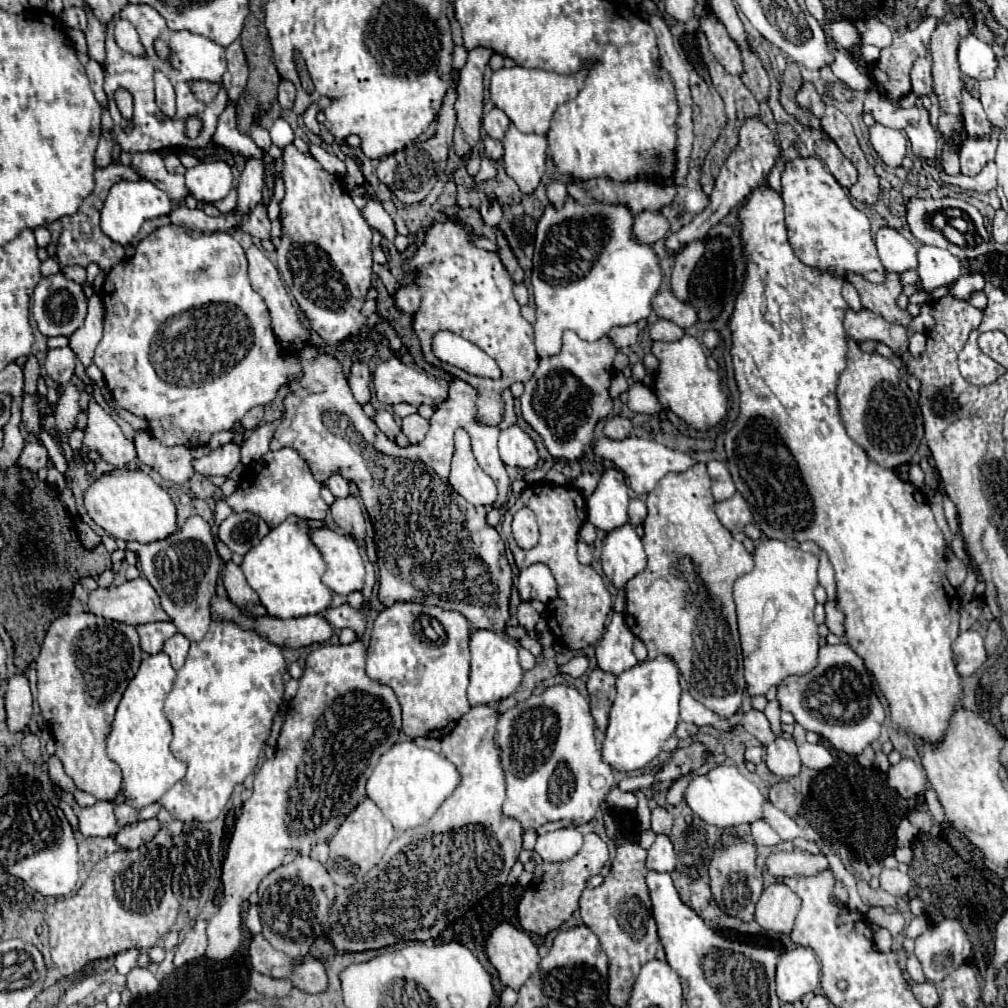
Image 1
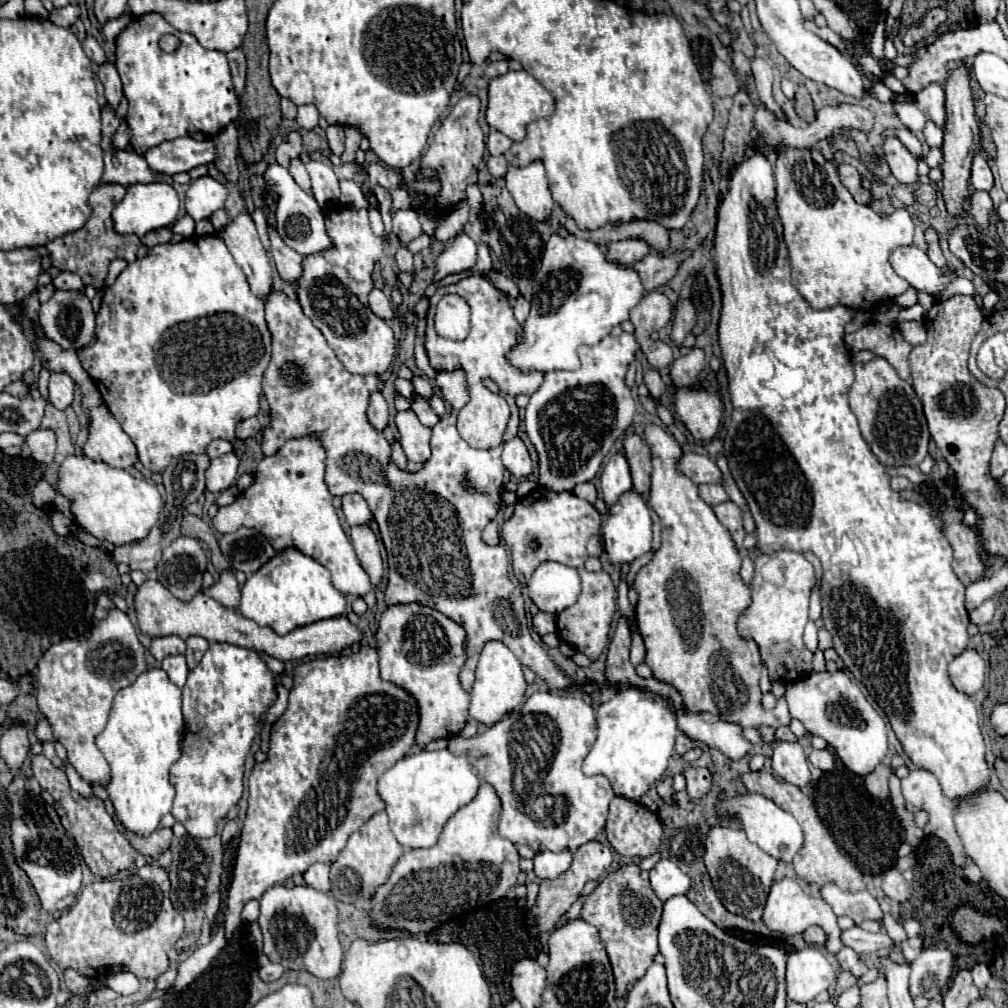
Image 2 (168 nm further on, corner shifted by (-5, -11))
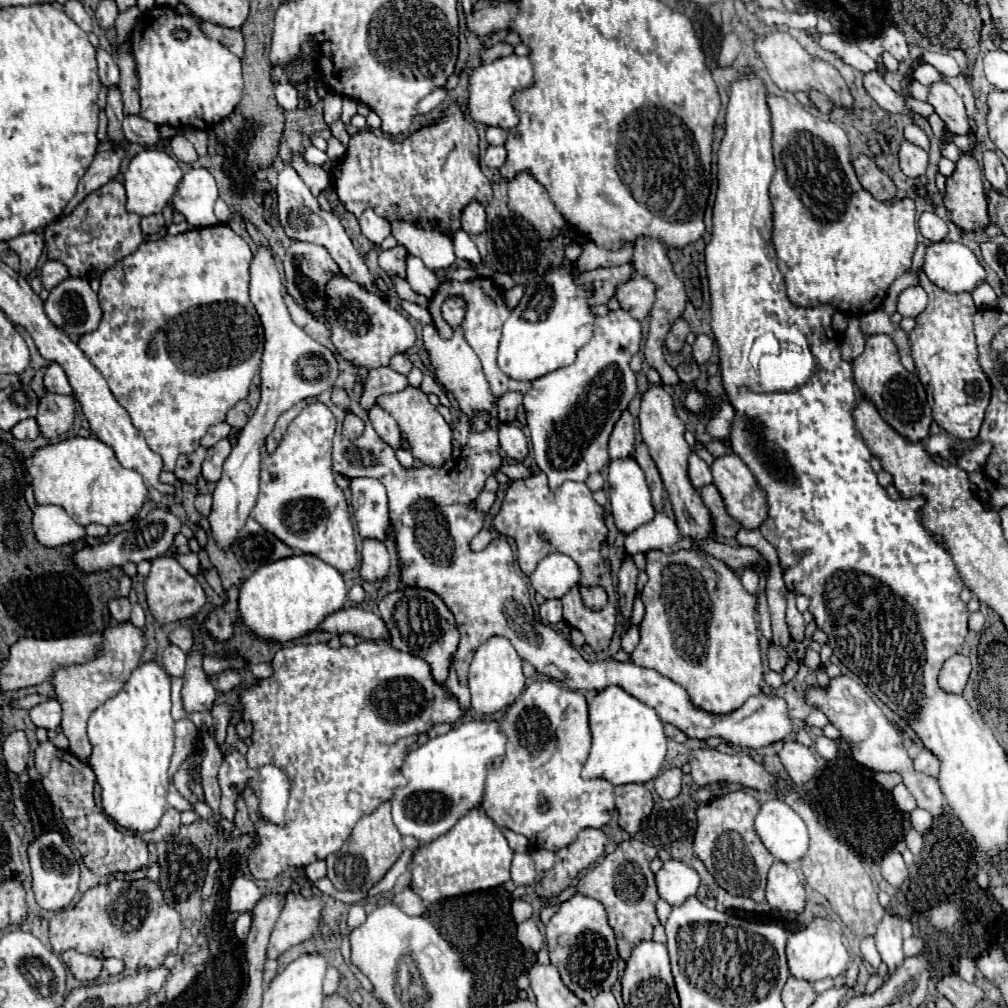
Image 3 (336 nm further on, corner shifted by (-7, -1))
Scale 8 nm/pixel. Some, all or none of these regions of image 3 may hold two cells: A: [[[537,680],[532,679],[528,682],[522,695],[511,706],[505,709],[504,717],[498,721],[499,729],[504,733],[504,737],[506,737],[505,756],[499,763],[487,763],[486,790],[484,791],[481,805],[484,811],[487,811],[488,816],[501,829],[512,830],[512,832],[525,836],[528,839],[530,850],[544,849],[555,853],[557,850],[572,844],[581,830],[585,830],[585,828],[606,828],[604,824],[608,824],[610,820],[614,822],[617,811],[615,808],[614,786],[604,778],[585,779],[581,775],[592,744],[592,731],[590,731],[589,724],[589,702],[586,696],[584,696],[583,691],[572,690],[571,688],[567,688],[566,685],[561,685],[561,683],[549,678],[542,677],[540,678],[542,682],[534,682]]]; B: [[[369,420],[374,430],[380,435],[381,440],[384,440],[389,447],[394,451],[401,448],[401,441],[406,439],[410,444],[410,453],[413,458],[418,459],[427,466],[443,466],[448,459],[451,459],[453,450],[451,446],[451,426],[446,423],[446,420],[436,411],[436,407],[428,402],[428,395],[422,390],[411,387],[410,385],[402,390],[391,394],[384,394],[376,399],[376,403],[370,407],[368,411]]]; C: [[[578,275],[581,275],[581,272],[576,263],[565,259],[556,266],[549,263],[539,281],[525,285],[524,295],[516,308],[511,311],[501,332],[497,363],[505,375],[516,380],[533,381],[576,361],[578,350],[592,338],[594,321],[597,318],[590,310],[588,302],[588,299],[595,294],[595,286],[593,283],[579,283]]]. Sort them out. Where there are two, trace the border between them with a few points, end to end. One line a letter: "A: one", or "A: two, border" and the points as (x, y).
A: one
B: two, border (376, 403), (395, 421), (403, 438)
C: one

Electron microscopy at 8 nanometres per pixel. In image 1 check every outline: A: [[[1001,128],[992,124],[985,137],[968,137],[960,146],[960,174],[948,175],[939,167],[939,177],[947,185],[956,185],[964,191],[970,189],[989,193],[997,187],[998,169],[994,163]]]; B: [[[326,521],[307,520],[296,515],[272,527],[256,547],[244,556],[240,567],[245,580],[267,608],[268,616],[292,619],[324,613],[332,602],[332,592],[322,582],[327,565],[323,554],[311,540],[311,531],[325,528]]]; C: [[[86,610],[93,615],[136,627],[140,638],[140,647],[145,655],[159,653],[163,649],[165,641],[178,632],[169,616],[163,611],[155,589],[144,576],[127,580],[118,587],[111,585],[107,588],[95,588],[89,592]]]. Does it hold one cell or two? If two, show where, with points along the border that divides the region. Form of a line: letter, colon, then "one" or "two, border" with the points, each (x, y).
A: two, border (993, 162), (989, 161), (974, 175), (960, 174)
B: one
C: two, border (169, 620), (156, 620), (135, 626)

